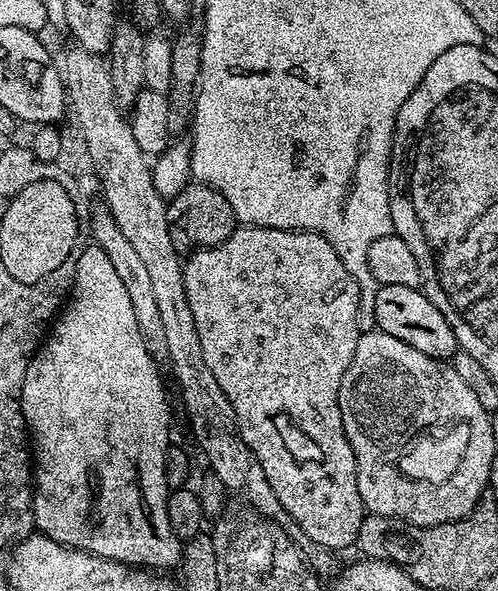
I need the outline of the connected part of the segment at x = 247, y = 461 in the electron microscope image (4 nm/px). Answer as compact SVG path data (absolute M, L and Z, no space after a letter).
M83 47L73 48L68 53L68 59L62 63L70 111L76 115L84 149L100 176L100 185L104 188L103 204L114 215L122 235L130 239L134 251L142 255L142 263L146 263L158 311L162 314L162 327L166 330L167 362L172 365L176 381L180 384L180 397L184 400L192 433L208 460L207 468L222 479L228 491L241 493L256 508L253 510L259 516L279 518L282 510L278 495L274 495L274 487L270 487L270 479L266 479L262 463L258 463L254 451L250 451L242 439L240 428L236 426L234 407L230 407L226 391L218 387L214 371L206 367L198 327L194 327L194 315L190 312L190 299L186 299L182 254L174 247L174 239L170 239L166 198L154 187L150 157L139 147L132 122L116 101L107 60Z

